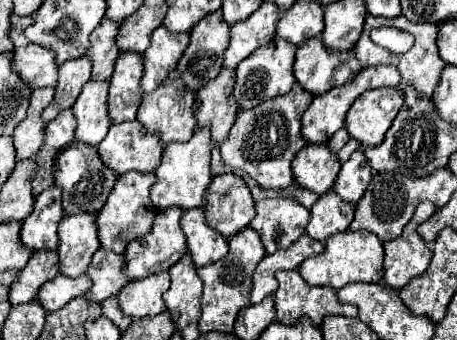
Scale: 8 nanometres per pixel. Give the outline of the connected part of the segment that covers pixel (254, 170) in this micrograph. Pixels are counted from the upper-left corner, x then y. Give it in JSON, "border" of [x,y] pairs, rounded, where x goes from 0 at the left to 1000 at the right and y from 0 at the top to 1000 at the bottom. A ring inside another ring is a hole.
{"border":[[[643,247],[639,265],[621,282],[591,288],[551,324],[521,329],[499,406],[481,429],[486,471],[508,494],[525,494],[547,512],[547,524],[582,559],[617,559],[635,547],[643,535],[635,482],[643,459],[670,429],[670,412],[656,394],[656,347],[678,300],[678,271],[665,271],[652,247]]]}

